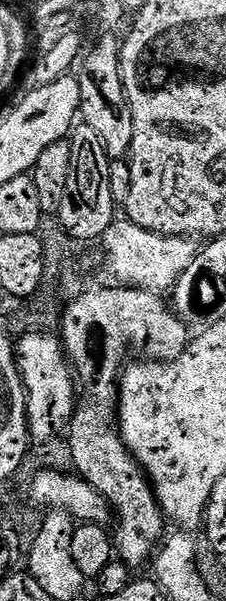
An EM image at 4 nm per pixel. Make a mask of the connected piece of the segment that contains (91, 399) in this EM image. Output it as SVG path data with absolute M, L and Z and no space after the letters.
M83 391L71 418L70 435L74 470L85 482L93 485L101 497L105 497L114 518L119 518L119 528L113 531L114 550L118 558L123 558L131 567L141 566L147 558L150 560L156 554L165 535L165 520L151 489L151 480L123 444L118 423L111 427L111 395L89 395Z

